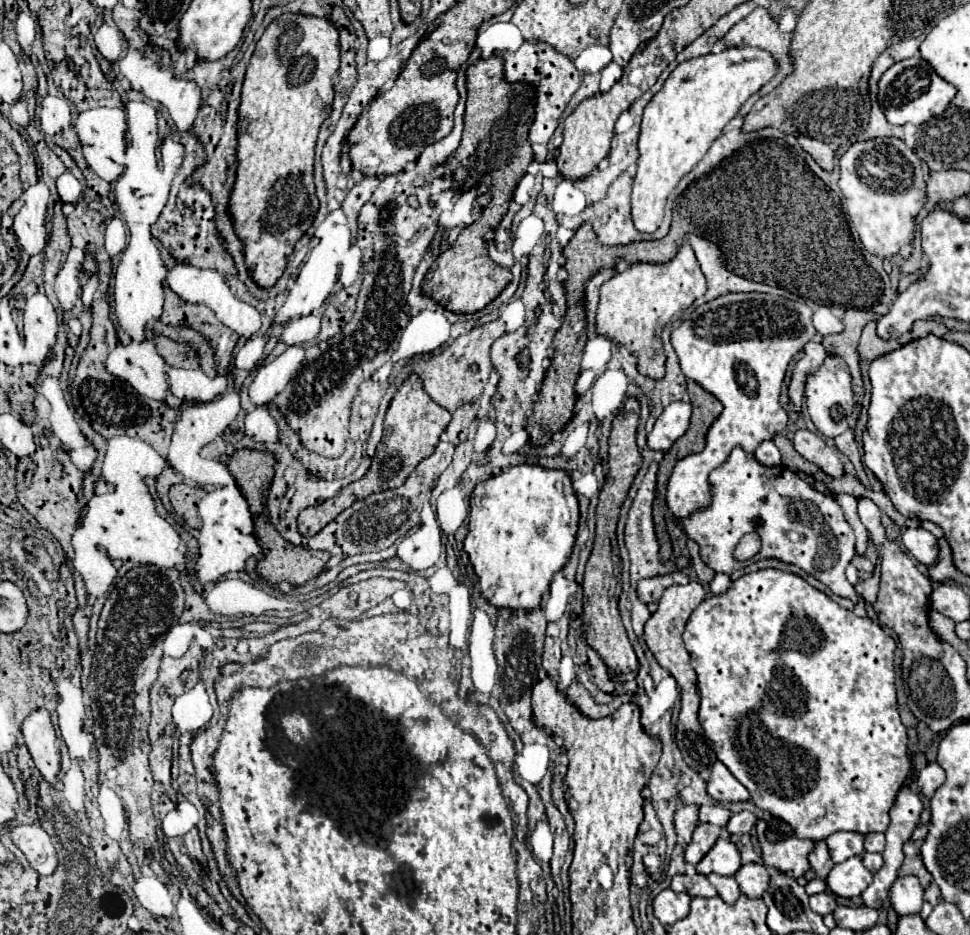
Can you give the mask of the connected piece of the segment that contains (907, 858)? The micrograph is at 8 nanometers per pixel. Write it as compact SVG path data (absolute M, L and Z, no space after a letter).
M908 841L904 843L904 863L898 869L898 875L916 875L920 879L920 885L926 889L932 881L932 875L926 871L922 859L920 859L920 845L922 841Z

